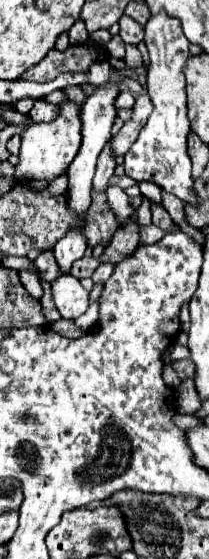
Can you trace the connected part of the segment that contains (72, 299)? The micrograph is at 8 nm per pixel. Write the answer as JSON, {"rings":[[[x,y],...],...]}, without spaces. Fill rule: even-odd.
{"rings":[[[60,275],[52,281],[52,299],[56,309],[64,319],[74,321],[88,309],[88,291],[80,285],[80,281],[72,275]]]}

